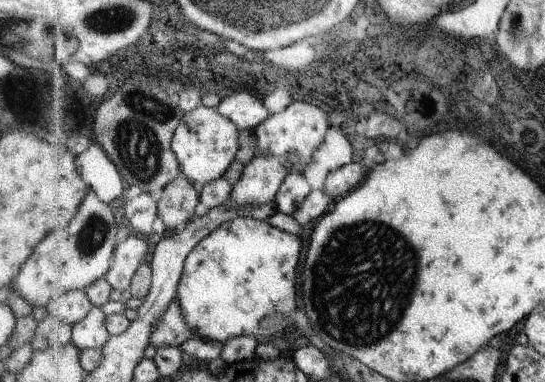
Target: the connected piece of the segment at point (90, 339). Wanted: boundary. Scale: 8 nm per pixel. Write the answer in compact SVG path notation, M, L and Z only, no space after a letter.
M102 307L94 309L73 327L73 341L80 351L105 349L111 334L107 327L108 315Z

